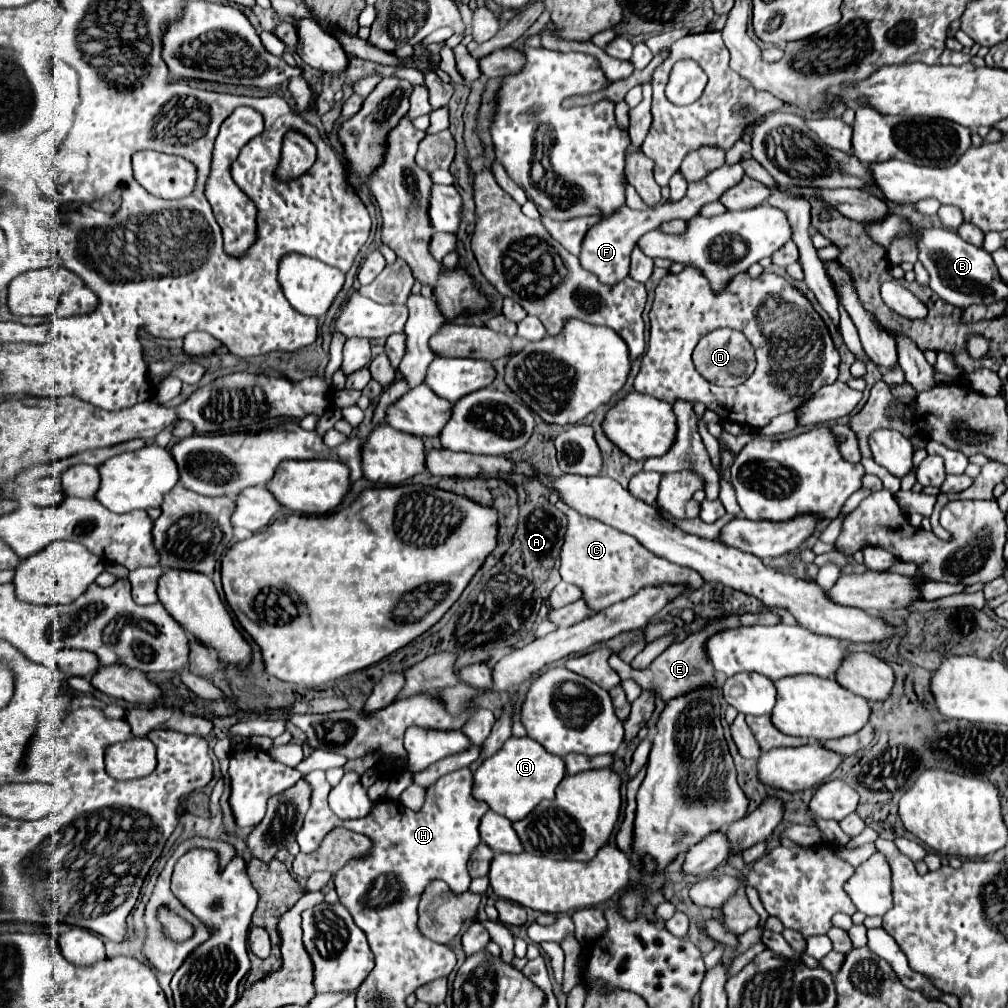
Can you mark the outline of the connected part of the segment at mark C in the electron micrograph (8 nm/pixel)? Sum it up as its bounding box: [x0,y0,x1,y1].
[556,500,704,612]

